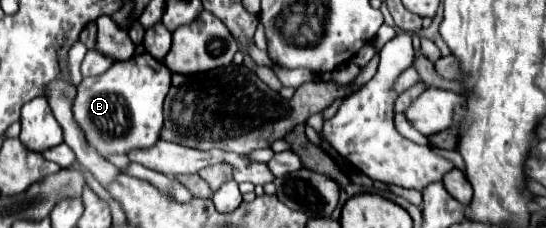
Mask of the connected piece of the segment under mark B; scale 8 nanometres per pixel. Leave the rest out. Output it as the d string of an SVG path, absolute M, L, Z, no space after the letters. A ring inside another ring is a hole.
M149 53L133 55L127 61L115 61L103 75L85 77L77 85L77 95L73 101L75 123L83 129L87 143L105 159L111 155L127 155L133 149L147 149L159 141L163 129L163 99L169 91L169 85L171 71Z

